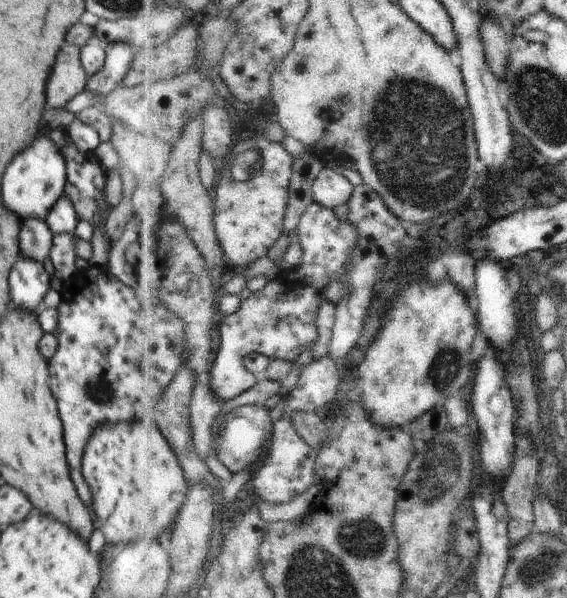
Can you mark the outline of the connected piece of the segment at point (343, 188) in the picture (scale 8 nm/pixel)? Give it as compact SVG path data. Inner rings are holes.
M325 168L314 186L315 200L326 207L338 208L349 204L357 187L344 173Z

